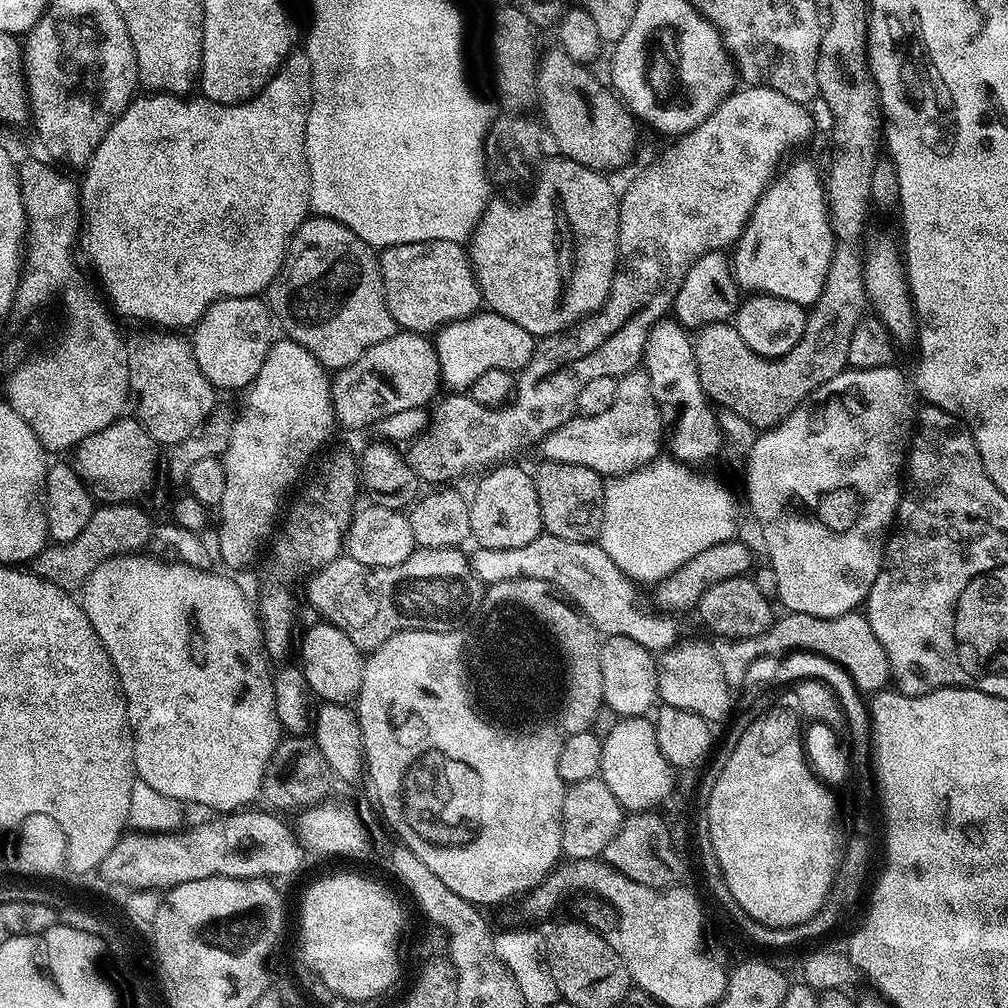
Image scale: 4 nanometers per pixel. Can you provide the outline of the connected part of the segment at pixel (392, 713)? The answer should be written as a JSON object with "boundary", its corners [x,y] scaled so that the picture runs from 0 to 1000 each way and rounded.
{"boundary":[[[403,624],[393,627],[379,641],[368,644],[361,657],[359,681],[351,698],[351,705],[357,712],[359,732],[361,733],[361,760],[364,777],[369,777],[369,786],[373,789],[373,798],[381,809],[381,813],[397,828],[396,836],[405,841],[420,855],[425,862],[454,891],[462,891],[473,899],[480,897],[496,897],[507,889],[527,886],[544,872],[553,860],[558,846],[558,796],[560,795],[560,774],[554,768],[554,747],[552,733],[546,732],[508,732],[500,730],[500,726],[488,726],[481,718],[476,718],[468,706],[464,706],[464,694],[460,694],[460,683],[456,683],[456,646],[462,642],[461,637],[452,635],[452,625],[447,627],[428,627],[427,625]]]}

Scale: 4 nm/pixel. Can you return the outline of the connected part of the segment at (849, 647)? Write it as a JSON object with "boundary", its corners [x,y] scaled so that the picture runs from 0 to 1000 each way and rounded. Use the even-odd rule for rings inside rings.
{"boundary":[[[852,606],[840,607],[827,613],[812,613],[808,609],[782,607],[775,615],[773,612],[755,631],[718,637],[715,640],[712,643],[712,650],[716,669],[720,669],[723,680],[726,681],[736,680],[740,665],[749,655],[756,655],[759,652],[773,653],[792,646],[806,647],[833,659],[854,688],[875,686],[883,679],[885,666],[879,653],[879,645],[875,645],[875,637],[867,633],[867,625],[863,625],[860,610]]]}

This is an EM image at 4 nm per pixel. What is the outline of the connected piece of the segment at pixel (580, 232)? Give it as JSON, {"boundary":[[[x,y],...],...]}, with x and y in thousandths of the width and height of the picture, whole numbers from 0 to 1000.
{"boundary":[[[559,157],[541,158],[535,167],[524,198],[507,202],[485,197],[463,239],[462,251],[479,301],[498,315],[514,319],[527,333],[539,335],[570,322],[601,300],[611,271],[615,200],[600,172]]]}

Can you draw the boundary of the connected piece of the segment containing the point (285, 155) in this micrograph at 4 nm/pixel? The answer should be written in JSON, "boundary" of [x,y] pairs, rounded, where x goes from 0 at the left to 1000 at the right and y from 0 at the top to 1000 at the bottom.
{"boundary":[[[305,51],[291,52],[271,73],[266,84],[240,103],[217,103],[201,97],[186,99],[170,93],[136,94],[126,109],[111,122],[97,149],[93,149],[82,168],[83,180],[80,178],[77,183],[81,211],[81,246],[87,249],[87,254],[111,297],[110,305],[123,313],[137,313],[153,320],[150,322],[162,323],[167,327],[189,326],[212,299],[220,298],[223,294],[257,295],[282,265],[286,240],[298,221],[308,213],[308,173],[306,158],[302,152],[304,117],[310,104],[310,70]]]}

